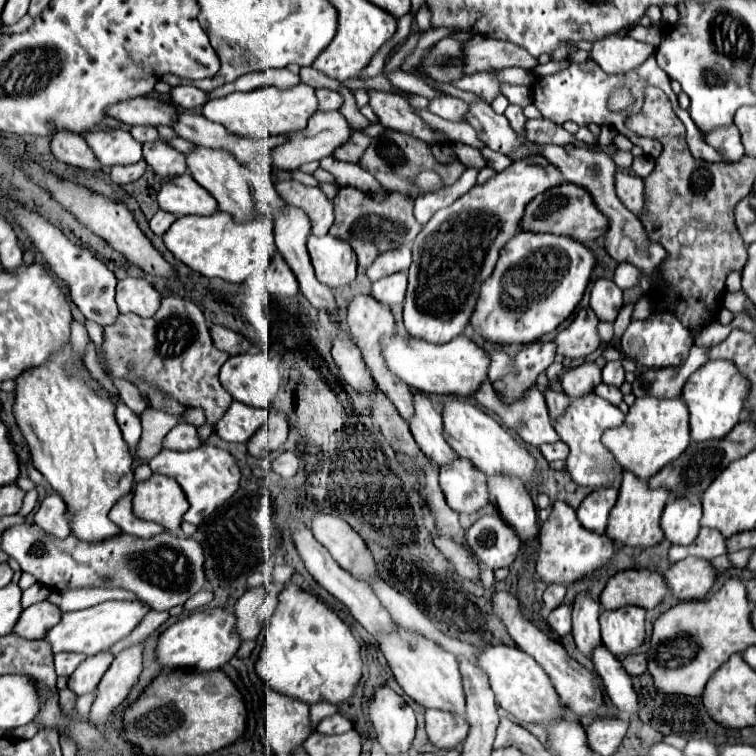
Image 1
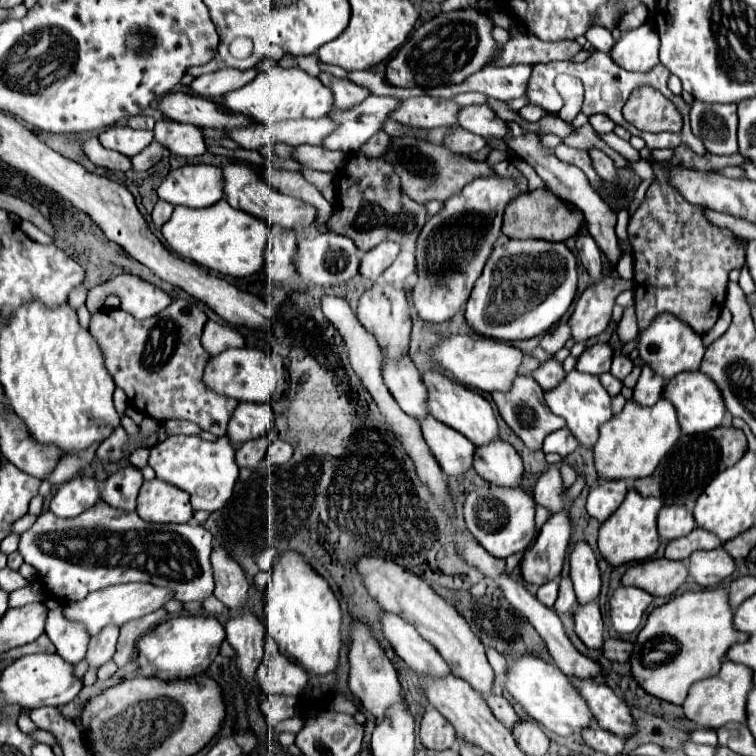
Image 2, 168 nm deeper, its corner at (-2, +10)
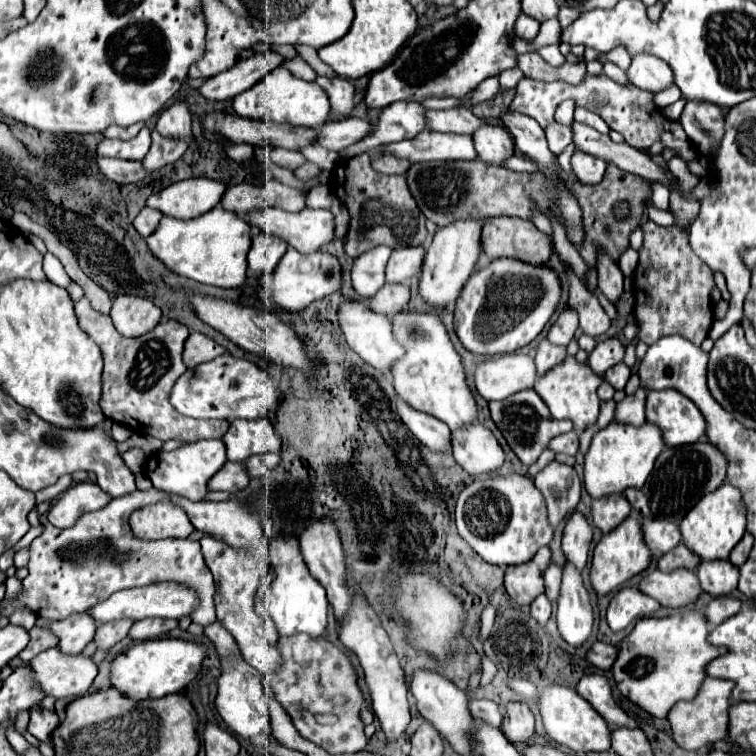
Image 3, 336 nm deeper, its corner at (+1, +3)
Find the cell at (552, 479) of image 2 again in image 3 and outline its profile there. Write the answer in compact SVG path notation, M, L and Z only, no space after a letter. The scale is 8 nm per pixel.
M553 461L543 471L539 471L533 481L547 501L549 525L557 527L575 511L581 497L581 481L575 469Z

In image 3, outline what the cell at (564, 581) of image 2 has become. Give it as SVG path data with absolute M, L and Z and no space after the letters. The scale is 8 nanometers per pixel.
M555 563L549 565L549 569L545 571L545 595L549 597L551 603L557 603L559 599L559 591L561 591L561 567L557 567Z

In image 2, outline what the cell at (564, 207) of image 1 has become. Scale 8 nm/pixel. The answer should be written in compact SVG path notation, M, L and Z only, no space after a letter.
M534 190L526 194L518 194L504 212L502 234L516 240L546 240L546 242L566 242L576 236L584 224L584 214L580 210L572 210L560 198L556 198L550 190Z

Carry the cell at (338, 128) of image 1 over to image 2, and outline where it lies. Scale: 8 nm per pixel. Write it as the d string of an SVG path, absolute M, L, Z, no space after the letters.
M368 96L362 104L348 110L332 110L330 118L340 126L322 142L328 150L340 150L346 154L358 152L364 142L372 138L372 134L380 132L384 122L396 110L400 100L390 96Z

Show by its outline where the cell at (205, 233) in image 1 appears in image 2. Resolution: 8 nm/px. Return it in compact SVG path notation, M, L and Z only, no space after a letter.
M224 198L200 210L176 206L172 220L162 226L162 236L180 258L234 278L256 274L264 266L264 250L268 248L268 224L232 208Z

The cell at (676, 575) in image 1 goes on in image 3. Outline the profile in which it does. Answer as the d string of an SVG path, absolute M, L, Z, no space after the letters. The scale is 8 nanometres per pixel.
M705 561L697 567L697 577L701 581L701 589L709 595L729 595L739 581L739 569L733 567L729 561Z

